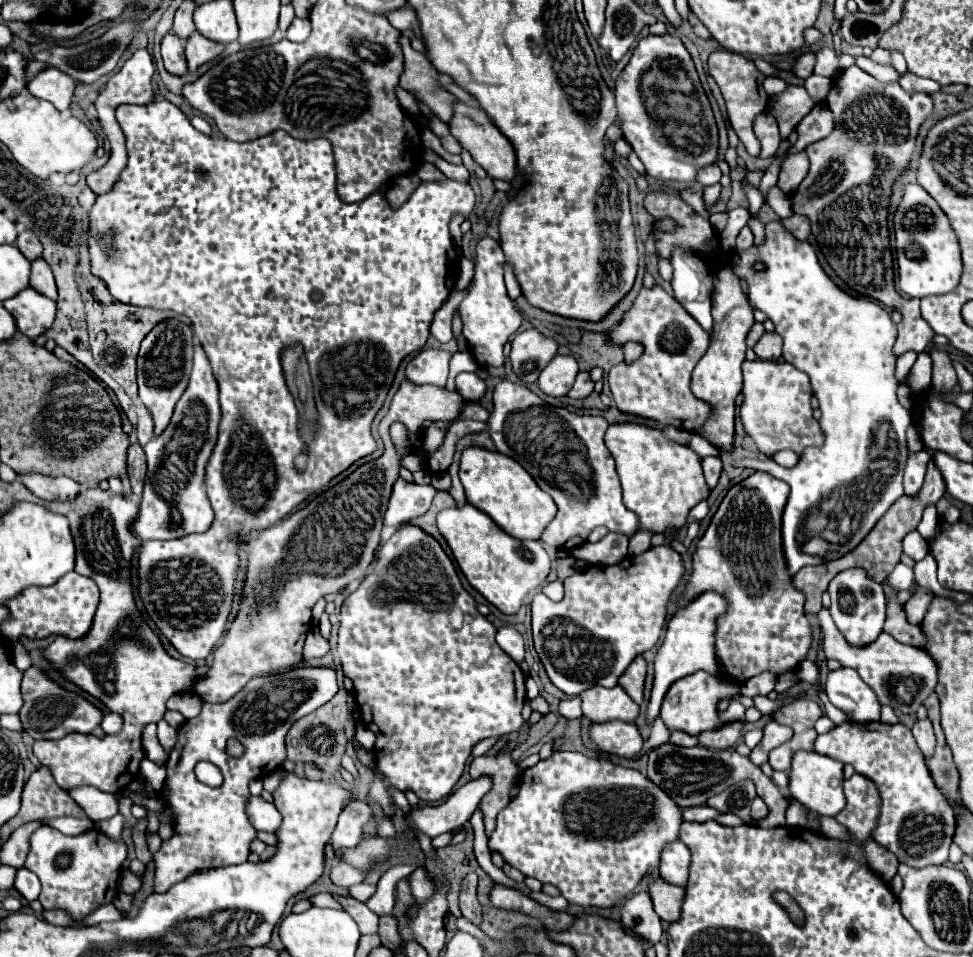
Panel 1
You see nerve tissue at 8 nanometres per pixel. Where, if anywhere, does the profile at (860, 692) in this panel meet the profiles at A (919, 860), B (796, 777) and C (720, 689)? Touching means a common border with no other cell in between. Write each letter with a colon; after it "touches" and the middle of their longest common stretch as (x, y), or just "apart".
A: touches (863, 723)
B: apart
C: apart

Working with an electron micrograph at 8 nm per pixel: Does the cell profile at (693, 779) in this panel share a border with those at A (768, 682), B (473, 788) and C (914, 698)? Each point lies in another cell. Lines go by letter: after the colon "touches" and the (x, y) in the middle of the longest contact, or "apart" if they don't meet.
A: apart
B: apart
C: apart

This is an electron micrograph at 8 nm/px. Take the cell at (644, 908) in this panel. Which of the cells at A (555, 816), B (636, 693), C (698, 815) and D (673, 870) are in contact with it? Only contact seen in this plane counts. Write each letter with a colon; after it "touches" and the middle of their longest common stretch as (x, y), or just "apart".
A: touches (628, 896)
B: apart
C: apart
D: apart

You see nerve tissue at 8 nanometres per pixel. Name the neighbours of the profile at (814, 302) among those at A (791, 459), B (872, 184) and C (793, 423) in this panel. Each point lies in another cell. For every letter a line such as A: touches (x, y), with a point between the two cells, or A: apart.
A: touches (783, 465)
B: touches (876, 301)
C: touches (804, 373)

